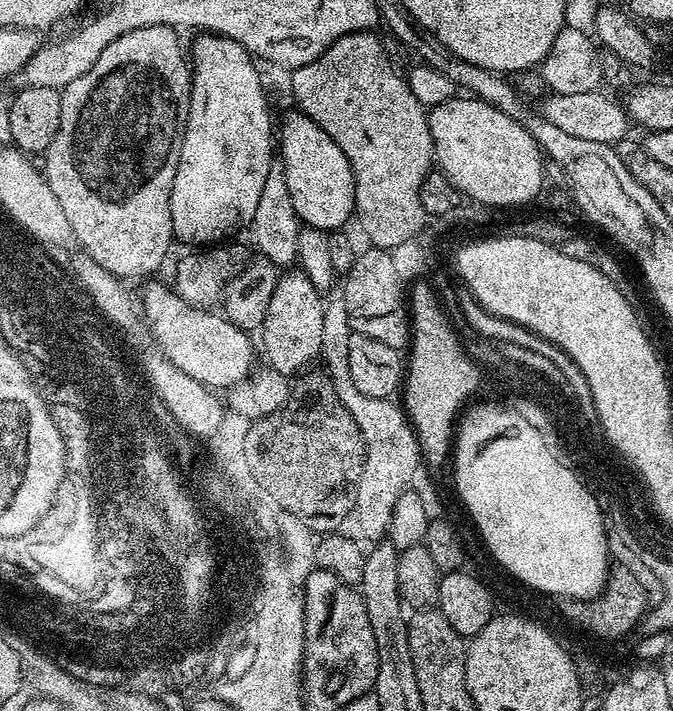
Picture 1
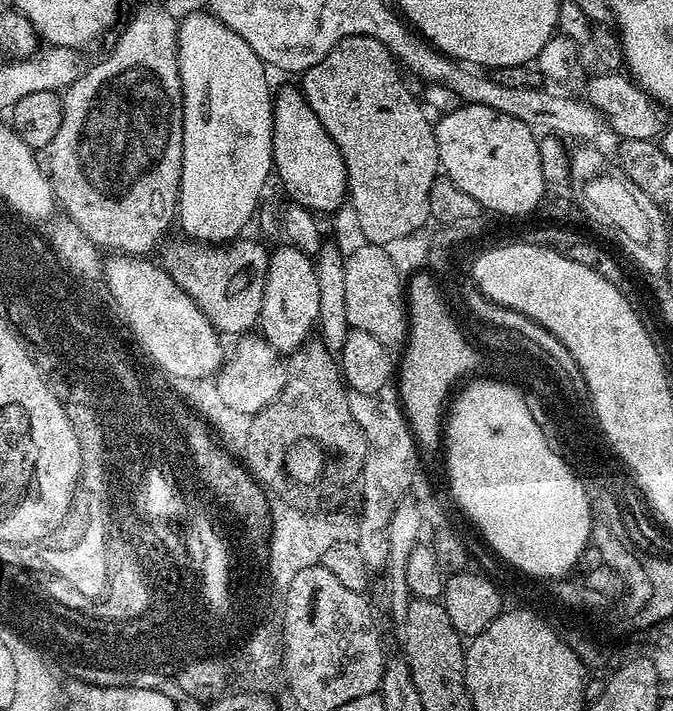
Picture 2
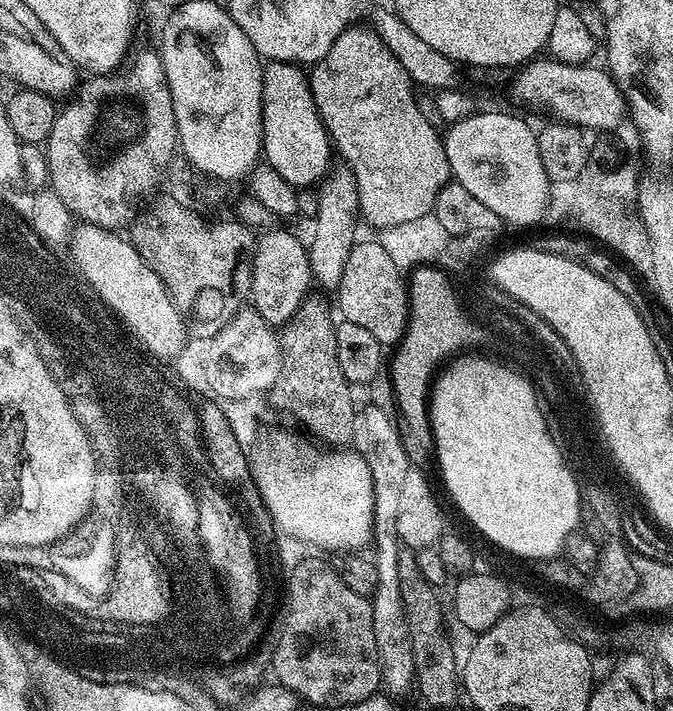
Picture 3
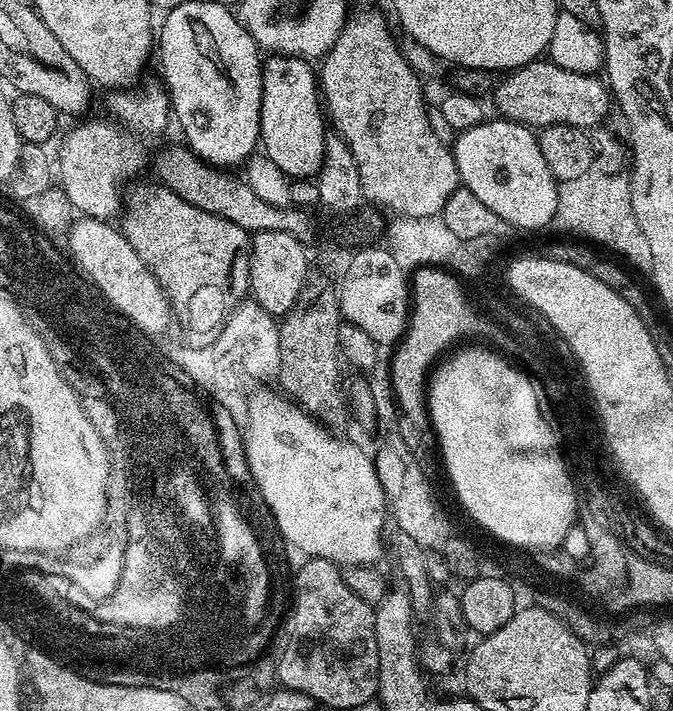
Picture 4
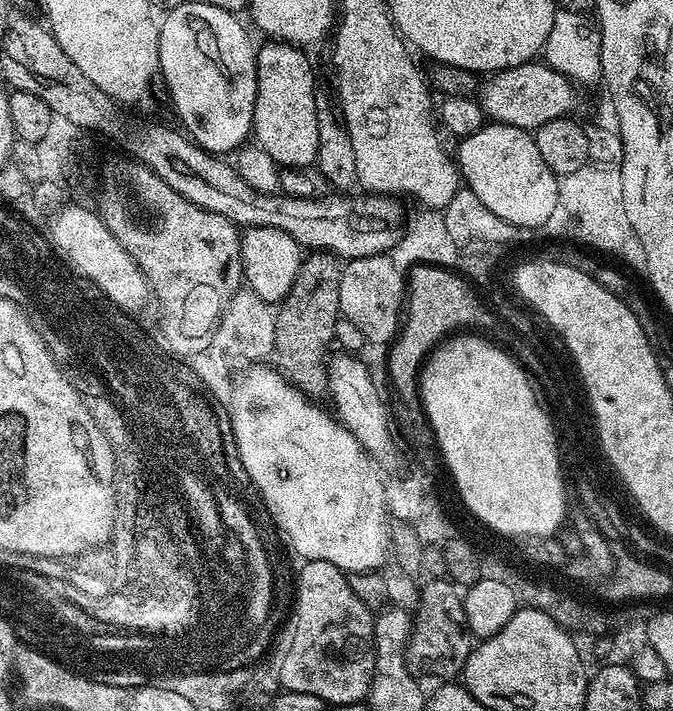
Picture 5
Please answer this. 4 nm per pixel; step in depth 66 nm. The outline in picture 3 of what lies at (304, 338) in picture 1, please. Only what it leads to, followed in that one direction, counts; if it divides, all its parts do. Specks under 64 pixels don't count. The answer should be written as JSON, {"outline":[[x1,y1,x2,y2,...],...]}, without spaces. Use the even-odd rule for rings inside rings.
{"outline":[[273,230,263,233,257,241,250,300,256,312,260,313,269,325,280,328,290,322,307,299,313,278,305,243,301,243,290,232]]}

